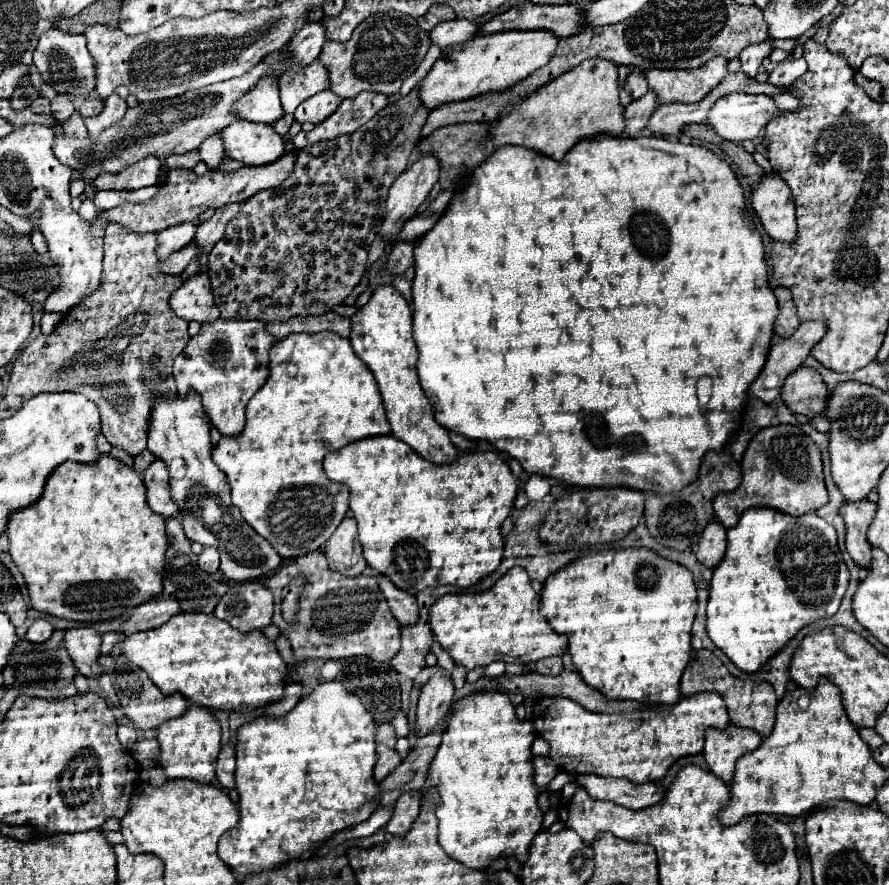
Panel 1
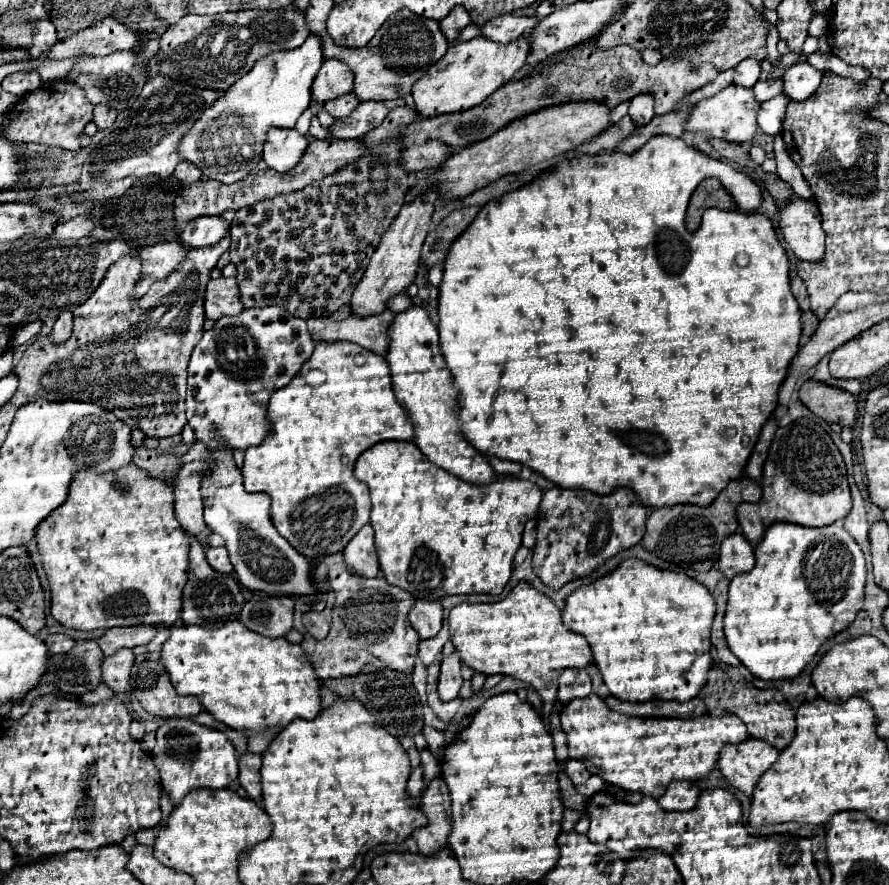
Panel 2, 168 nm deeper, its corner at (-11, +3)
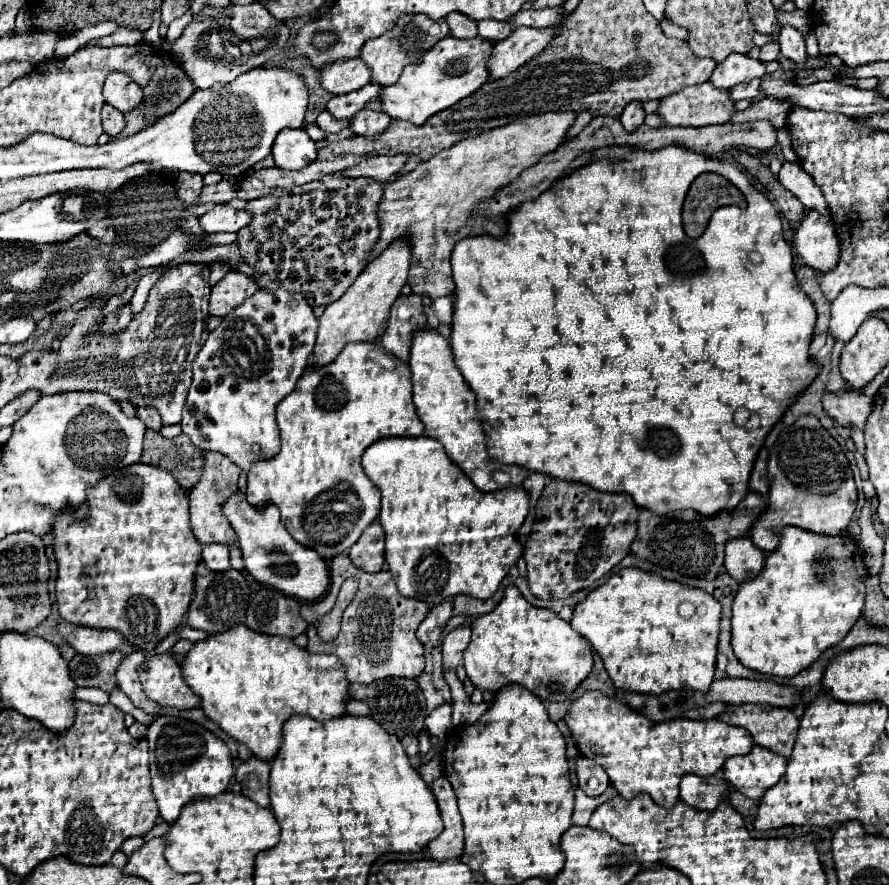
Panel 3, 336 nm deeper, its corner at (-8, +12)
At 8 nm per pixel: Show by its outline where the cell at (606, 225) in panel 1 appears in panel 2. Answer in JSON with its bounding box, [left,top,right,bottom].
[439,136,801,508]

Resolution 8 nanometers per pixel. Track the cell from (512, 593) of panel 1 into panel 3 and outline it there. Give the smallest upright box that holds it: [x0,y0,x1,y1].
[464,585,592,701]

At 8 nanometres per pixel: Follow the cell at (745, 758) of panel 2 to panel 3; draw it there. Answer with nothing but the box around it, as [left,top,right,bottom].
[724,745,786,799]

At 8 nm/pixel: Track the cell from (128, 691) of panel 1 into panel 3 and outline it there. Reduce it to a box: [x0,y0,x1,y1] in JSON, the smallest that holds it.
[138,653,200,709]

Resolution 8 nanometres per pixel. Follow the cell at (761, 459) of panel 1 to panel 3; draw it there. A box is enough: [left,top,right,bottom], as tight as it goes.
[750,415,856,551]

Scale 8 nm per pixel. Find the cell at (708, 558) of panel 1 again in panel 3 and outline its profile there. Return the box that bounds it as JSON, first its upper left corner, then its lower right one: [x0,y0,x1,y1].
[724,537,764,583]

